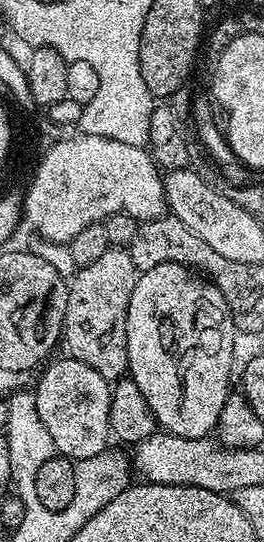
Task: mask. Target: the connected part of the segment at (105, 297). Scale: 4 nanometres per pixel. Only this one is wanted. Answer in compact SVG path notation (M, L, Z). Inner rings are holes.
M112 247L93 263L82 266L70 278L65 303L62 344L76 361L85 363L108 381L114 383L127 373L127 316L129 299L140 272L130 252Z

